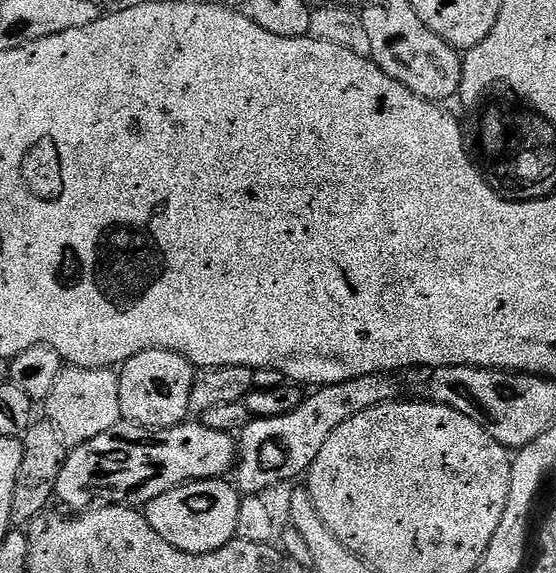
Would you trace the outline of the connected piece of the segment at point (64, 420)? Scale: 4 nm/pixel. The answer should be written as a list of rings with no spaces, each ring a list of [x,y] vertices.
[[[64,367],[45,402],[46,419],[53,421],[68,446],[84,444],[105,430],[113,430],[122,420],[119,372],[110,368]]]

